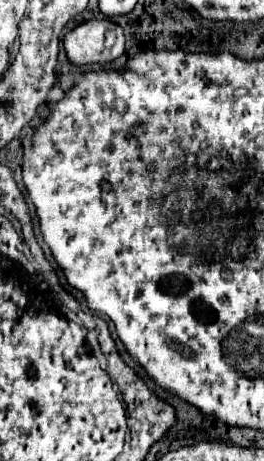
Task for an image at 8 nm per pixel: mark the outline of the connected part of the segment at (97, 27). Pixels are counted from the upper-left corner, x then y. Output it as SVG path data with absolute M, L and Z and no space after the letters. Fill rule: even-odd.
M87 21L69 31L63 39L67 59L71 65L83 67L83 65L101 65L101 63L111 63L119 59L125 53L125 37L115 35L115 45L111 49L105 47L105 33L107 31L117 31L117 27L109 21Z

